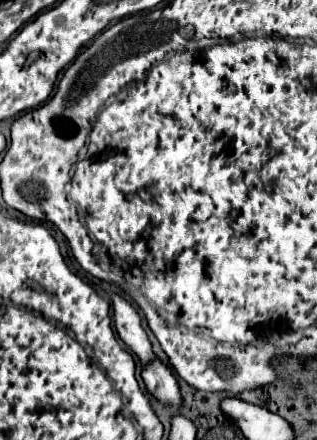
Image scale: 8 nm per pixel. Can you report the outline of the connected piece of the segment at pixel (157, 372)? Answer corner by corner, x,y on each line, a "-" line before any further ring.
158,358
154,362
150,362
144,370
142,370
142,378
146,384
146,390
162,404
166,406
174,406
174,408
182,408
182,396
180,396
180,388
178,382
172,374
172,370
168,366
164,366

